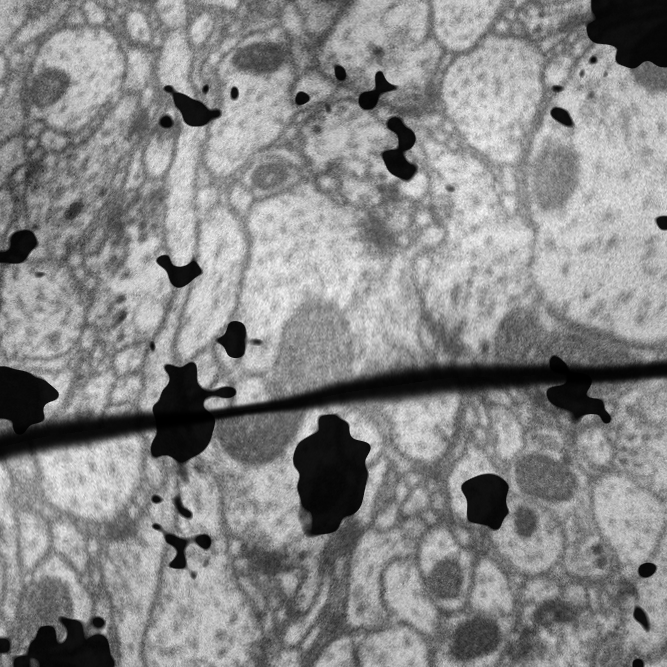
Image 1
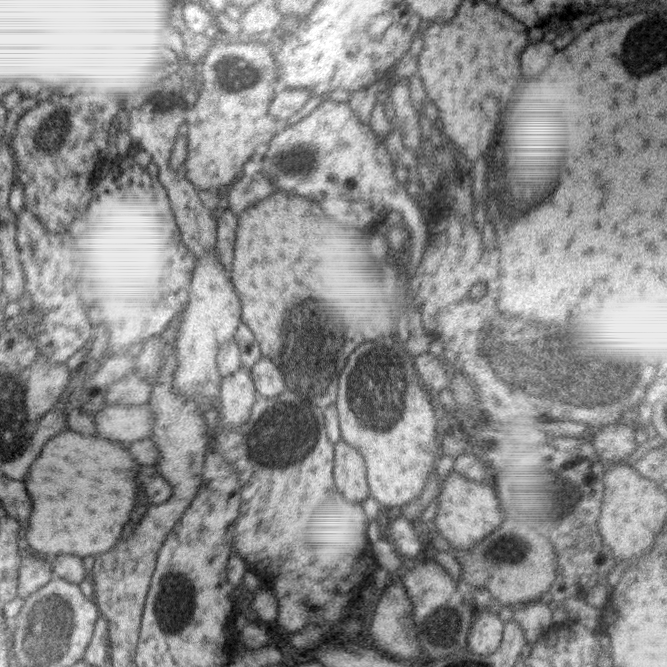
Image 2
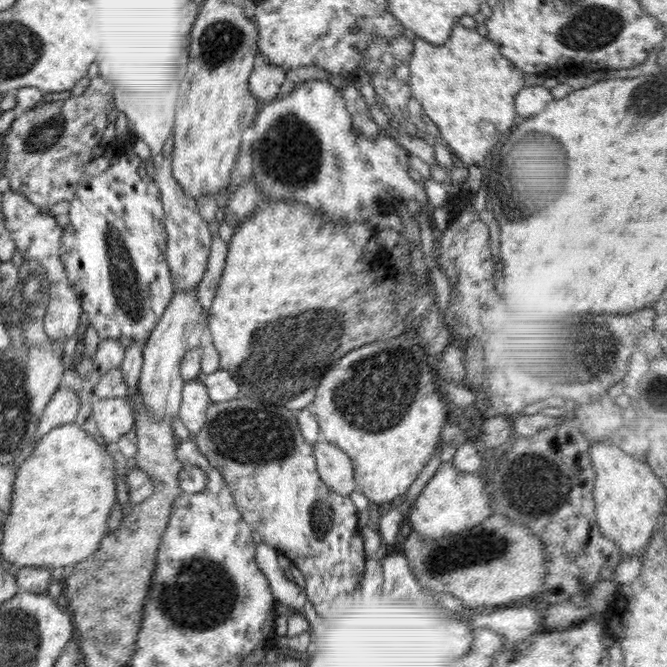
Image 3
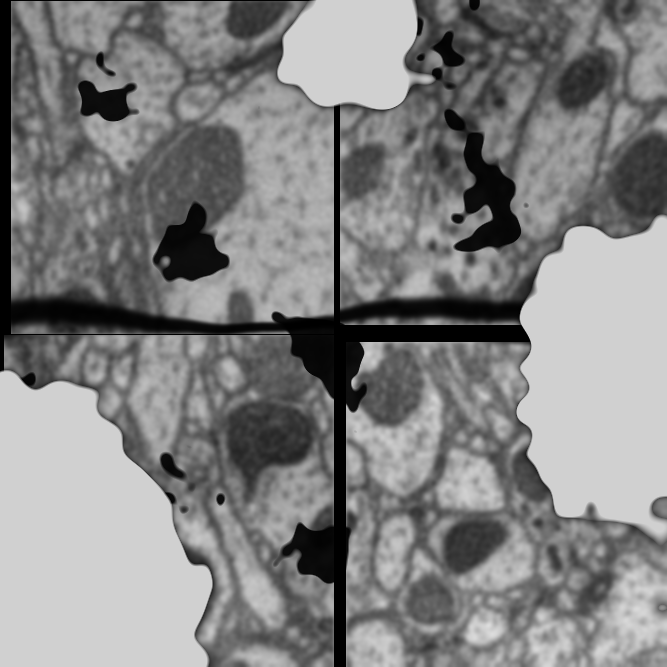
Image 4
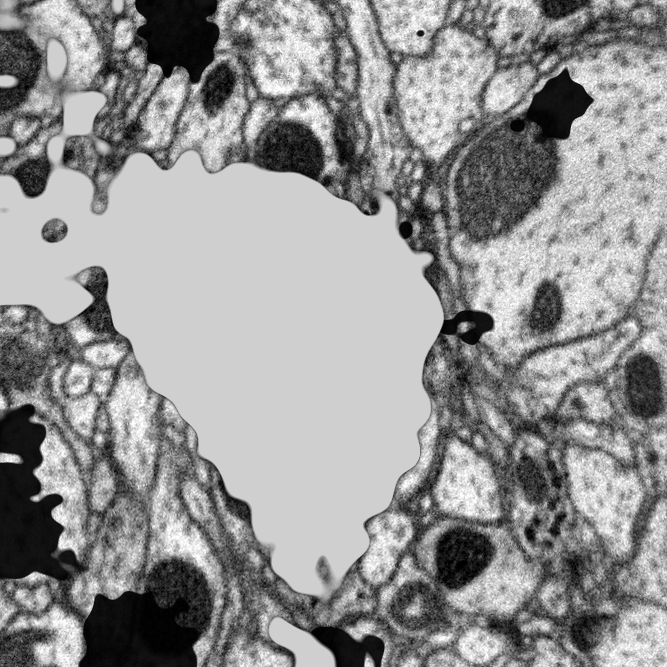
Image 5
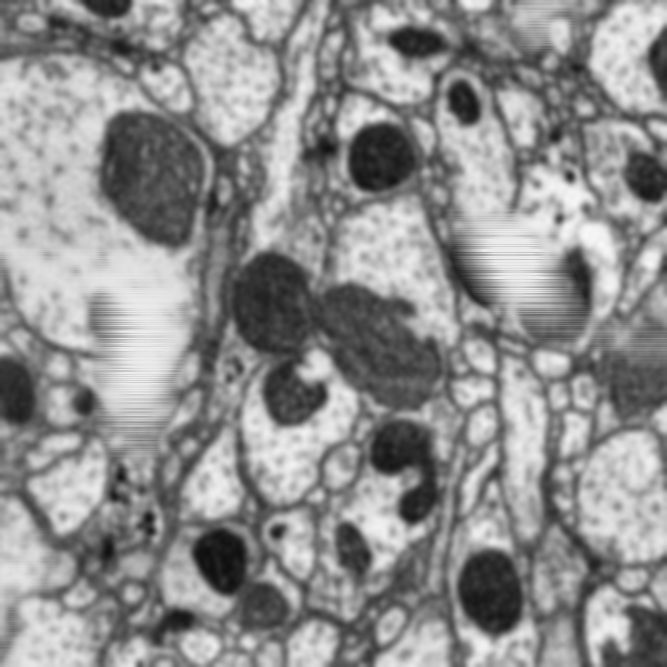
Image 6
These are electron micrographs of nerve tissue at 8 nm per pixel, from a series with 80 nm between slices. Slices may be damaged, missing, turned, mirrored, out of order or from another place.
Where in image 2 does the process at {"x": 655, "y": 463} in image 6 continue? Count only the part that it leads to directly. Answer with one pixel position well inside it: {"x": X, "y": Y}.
{"x": 82, "y": 494}

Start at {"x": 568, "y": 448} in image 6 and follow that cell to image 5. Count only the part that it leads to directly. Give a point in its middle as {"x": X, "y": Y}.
{"x": 80, "y": 413}

